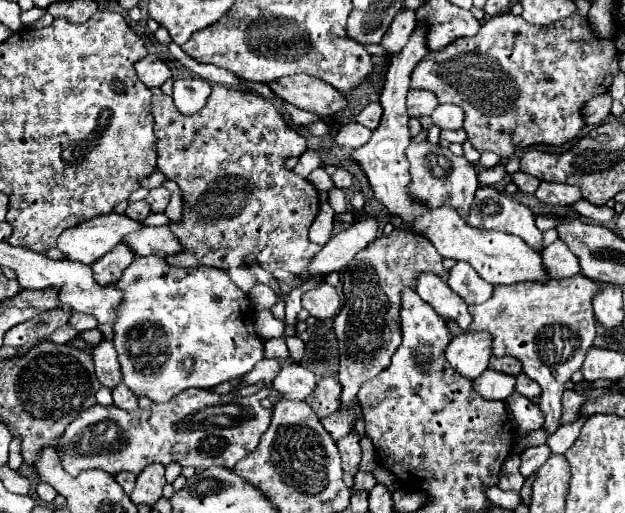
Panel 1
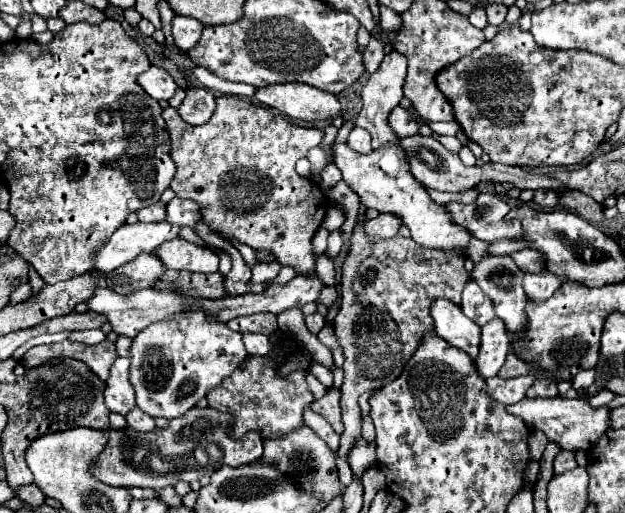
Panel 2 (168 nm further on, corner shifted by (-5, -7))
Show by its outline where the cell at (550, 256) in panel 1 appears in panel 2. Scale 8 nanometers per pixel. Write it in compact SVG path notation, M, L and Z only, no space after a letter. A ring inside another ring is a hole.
M543 268L541 272L525 272L525 278L523 278L523 288L527 296L537 298L537 300L549 298L553 290L557 290L557 286L561 284L563 280L549 268Z

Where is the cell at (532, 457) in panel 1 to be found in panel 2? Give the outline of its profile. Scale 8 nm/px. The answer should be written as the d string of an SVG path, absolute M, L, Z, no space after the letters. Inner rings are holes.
M561 450L557 456L555 456L555 462L553 462L553 470L555 474L563 474L571 468L575 468L577 462L575 462L575 454L569 452L569 450Z

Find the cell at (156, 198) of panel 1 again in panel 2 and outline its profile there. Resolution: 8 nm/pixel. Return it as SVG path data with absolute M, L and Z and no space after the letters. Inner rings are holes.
M173 198L167 204L167 222L177 226L195 226L195 222L201 220L201 212L197 208L197 202L193 200L181 200Z

